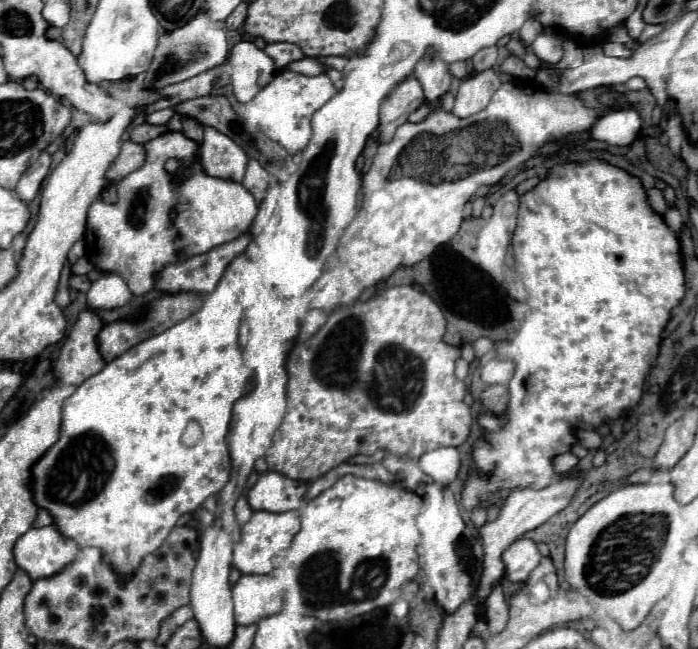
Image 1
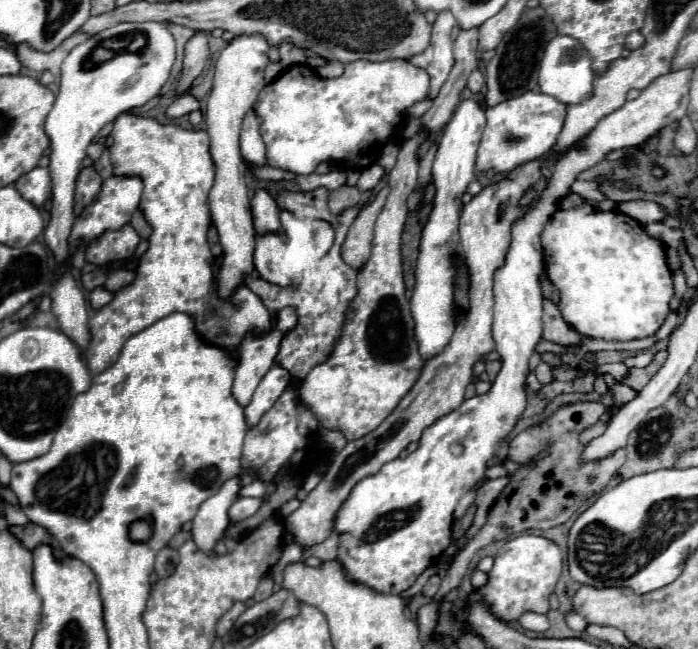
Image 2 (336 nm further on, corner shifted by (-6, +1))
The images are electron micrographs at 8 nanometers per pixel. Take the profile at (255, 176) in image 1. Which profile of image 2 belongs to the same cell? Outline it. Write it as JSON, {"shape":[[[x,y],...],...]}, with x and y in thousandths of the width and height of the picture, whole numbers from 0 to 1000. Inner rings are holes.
{"shape":[[[367,293],[361,305],[361,333],[370,361],[401,357],[401,324],[395,308],[381,293]]]}

